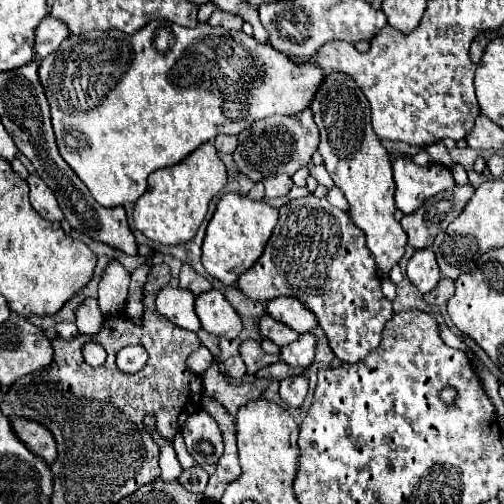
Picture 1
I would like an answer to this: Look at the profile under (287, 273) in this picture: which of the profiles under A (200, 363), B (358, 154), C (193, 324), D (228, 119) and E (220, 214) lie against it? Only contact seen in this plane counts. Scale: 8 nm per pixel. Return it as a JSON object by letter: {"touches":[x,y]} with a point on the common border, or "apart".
{"A":"apart","B":{"touches":[365,243]},"C":"apart","D":"apart","E":{"touches":[263,249]}}

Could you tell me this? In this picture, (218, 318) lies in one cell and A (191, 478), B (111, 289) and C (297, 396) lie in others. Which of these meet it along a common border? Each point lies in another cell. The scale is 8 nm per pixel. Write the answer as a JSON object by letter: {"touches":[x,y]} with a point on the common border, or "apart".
{"A":"apart","B":"apart","C":"apart"}

